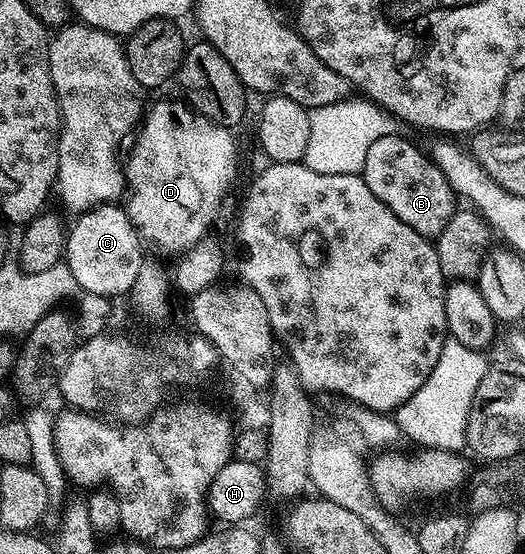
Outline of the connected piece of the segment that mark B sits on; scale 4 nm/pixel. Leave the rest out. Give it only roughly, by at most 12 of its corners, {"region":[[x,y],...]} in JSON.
{"region":[[394,132],[363,180],[407,228],[436,240],[455,195],[428,153]]}

